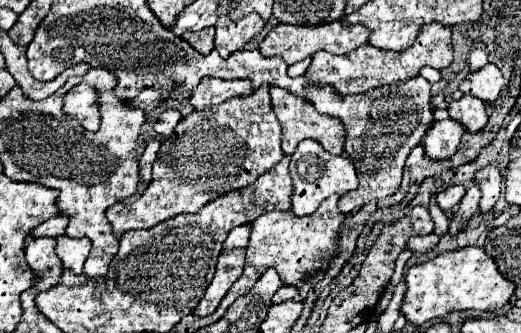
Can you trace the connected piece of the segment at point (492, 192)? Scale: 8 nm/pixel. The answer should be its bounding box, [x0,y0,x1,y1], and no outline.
[474,167,502,213]

